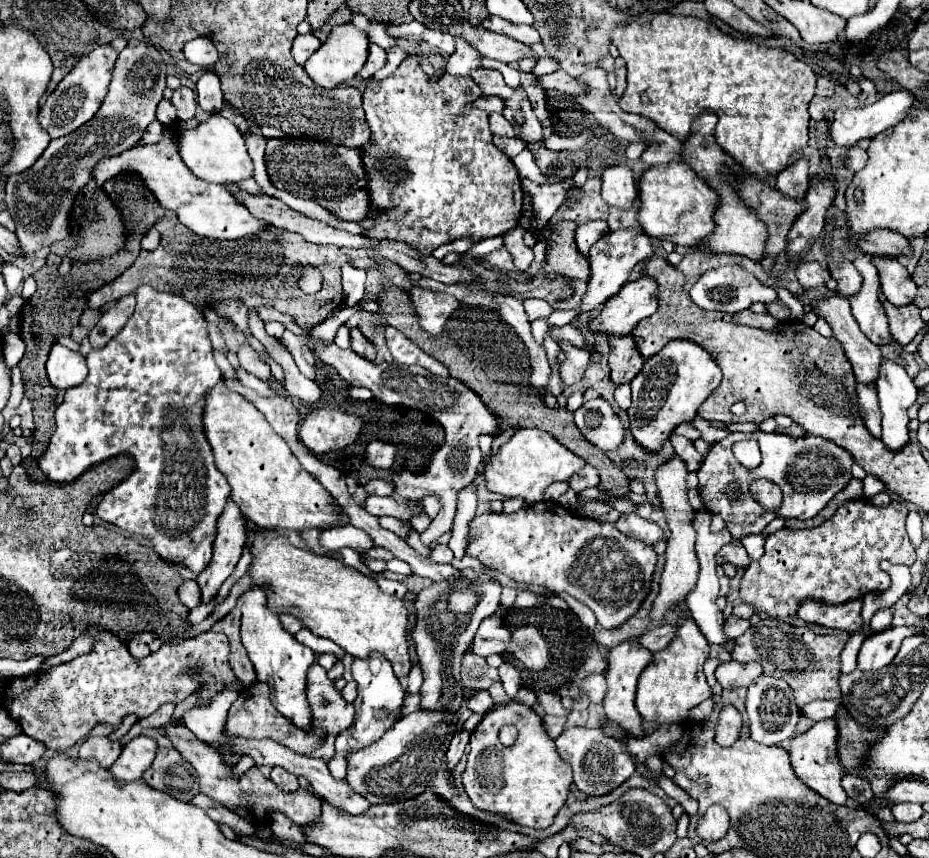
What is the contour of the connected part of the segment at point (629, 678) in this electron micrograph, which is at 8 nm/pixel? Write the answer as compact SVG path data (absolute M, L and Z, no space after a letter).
M640 635L638 637L632 637L632 639L626 639L622 641L620 645L616 645L614 649L610 649L610 655L608 655L608 671L604 673L606 675L606 685L608 685L608 691L606 691L606 697L604 697L604 715L608 721L620 725L620 729L624 729L624 733L628 737L644 737L644 729L642 729L642 719L640 719L640 713L636 709L636 703L634 703L634 697L636 697L636 683L638 683L638 677L642 675L644 667L652 661L652 651L650 649L644 649L640 645Z

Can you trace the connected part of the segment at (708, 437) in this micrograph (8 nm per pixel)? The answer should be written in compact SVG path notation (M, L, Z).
M698 414L691 421L691 424L701 433L702 438L711 445L724 439L730 434L730 431L722 428L715 428L709 421L704 420Z

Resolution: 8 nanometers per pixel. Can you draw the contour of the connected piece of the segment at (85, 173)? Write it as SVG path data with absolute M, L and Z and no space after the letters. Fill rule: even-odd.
M132 39L116 59L110 91L92 121L66 137L52 139L28 171L8 177L6 205L16 223L16 235L24 255L40 251L72 233L68 217L72 217L72 201L76 199L76 193L92 179L92 169L100 159L120 155L136 145L146 127L156 119L156 107L162 99L164 87L166 71L160 49L146 41Z

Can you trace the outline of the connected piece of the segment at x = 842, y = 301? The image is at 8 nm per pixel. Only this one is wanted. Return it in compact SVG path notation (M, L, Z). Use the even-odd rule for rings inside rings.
M846 297L818 299L816 313L828 321L828 325L832 327L832 335L842 343L846 357L854 369L856 381L874 383L878 377L882 353L880 347L868 341L868 337L864 337L864 333L858 329L848 299Z

